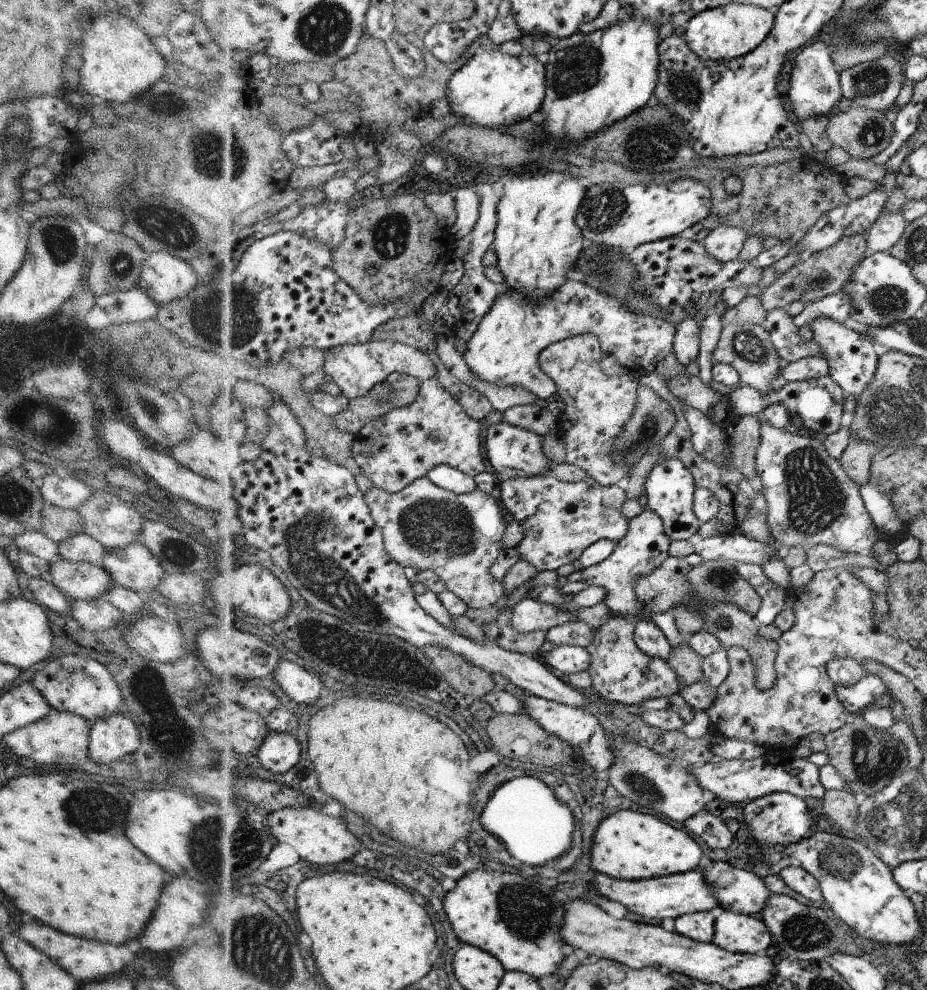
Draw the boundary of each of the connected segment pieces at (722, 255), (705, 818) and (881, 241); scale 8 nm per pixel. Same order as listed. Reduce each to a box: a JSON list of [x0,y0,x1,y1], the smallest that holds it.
[[703,223,748,263],[682,812,734,850],[866,211,907,252]]

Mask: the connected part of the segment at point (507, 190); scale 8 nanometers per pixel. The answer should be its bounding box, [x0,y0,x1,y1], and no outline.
[494,172,587,297]

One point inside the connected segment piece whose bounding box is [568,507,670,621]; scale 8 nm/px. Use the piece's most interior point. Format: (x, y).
(645, 548)

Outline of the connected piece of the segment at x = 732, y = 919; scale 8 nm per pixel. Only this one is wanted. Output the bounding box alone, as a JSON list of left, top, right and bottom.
[712,910,772,955]

